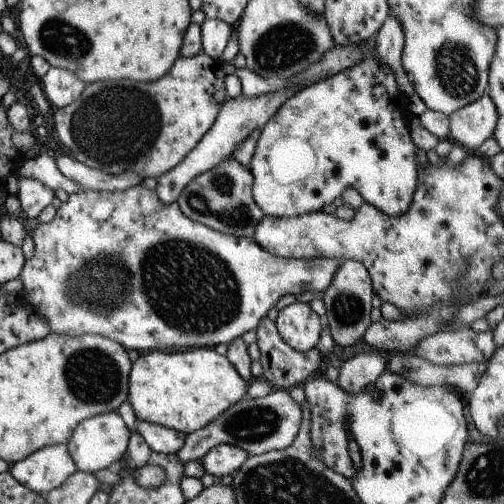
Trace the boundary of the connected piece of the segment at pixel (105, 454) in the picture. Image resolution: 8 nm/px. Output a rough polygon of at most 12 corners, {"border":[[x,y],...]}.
{"border":[[115,411],[79,422],[67,440],[76,471],[124,457],[131,431]]}

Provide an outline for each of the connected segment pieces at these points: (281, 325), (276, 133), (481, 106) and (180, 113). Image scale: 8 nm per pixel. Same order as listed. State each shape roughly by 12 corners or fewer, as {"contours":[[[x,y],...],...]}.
{"contours":[[[292,301],[277,312],[276,332],[295,351],[315,349],[322,319]],[[375,55],[302,88],[249,162],[264,216],[354,189],[395,218],[418,163]],[[486,94],[448,115],[453,144],[478,150],[497,112]],[[220,60],[86,84],[57,139],[103,174],[157,179],[226,100]]]}

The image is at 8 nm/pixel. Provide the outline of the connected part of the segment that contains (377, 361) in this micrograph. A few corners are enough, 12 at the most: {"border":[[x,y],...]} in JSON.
{"border":[[364,348],[341,363],[336,386],[349,394],[373,386],[383,354]]}

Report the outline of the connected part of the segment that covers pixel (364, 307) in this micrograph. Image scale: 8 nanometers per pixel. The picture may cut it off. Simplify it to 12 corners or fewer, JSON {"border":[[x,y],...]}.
{"border":[[341,261],[323,292],[334,345],[353,346],[370,326],[371,278]]}

